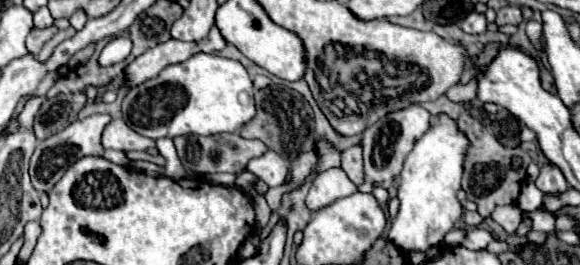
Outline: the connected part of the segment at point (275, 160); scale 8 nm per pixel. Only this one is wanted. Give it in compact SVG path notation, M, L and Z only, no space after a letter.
M266 151L264 155L248 161L248 165L246 165L246 171L250 171L256 177L260 177L270 187L282 185L288 175L288 169L288 160L282 159L278 153L272 153L272 151Z

